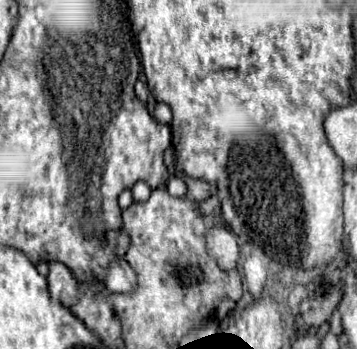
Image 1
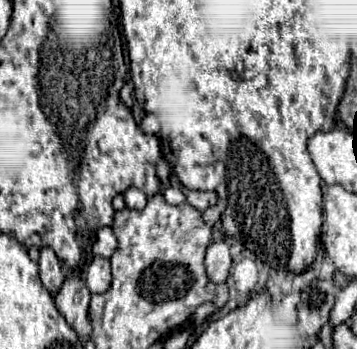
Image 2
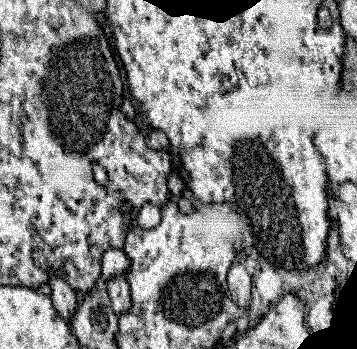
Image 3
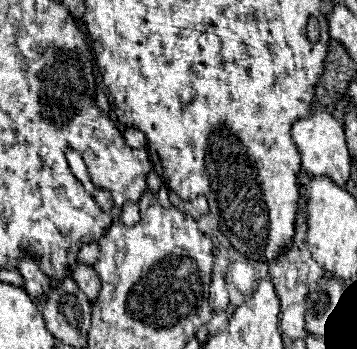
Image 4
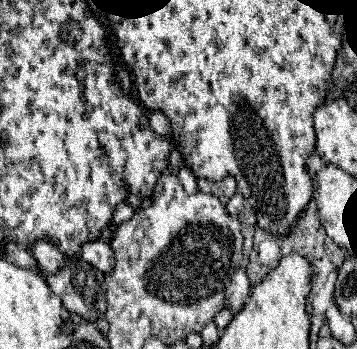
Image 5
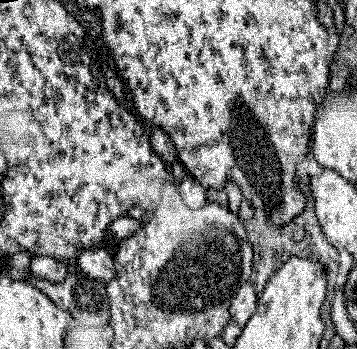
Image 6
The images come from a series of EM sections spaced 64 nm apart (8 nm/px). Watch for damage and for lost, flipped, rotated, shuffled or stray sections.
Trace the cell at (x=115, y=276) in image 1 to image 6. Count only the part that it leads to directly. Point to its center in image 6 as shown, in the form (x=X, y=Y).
(x=98, y=264)

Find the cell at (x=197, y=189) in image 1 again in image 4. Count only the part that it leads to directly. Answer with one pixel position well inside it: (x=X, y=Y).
(x=199, y=206)

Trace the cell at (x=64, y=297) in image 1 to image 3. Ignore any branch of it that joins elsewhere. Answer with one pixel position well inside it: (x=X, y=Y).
(x=66, y=301)

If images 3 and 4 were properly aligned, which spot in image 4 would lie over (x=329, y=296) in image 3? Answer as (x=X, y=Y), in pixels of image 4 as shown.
(x=298, y=300)

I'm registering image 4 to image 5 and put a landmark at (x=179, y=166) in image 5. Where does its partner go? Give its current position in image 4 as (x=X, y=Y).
(x=158, y=184)

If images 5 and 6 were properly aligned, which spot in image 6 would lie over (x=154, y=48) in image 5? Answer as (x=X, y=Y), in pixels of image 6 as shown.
(x=154, y=61)

